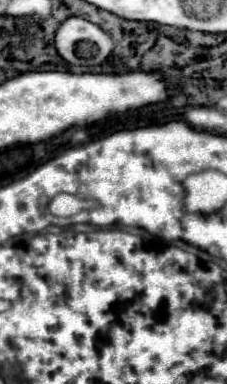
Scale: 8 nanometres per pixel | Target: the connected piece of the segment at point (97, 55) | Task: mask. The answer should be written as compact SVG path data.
M83 17L65 19L55 33L57 53L71 65L101 65L113 51L111 37Z

